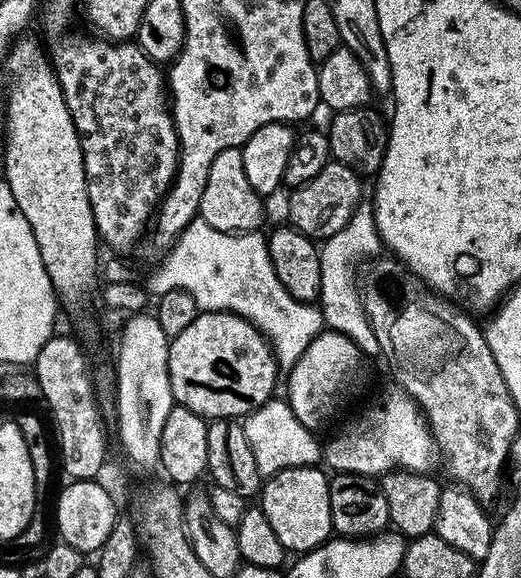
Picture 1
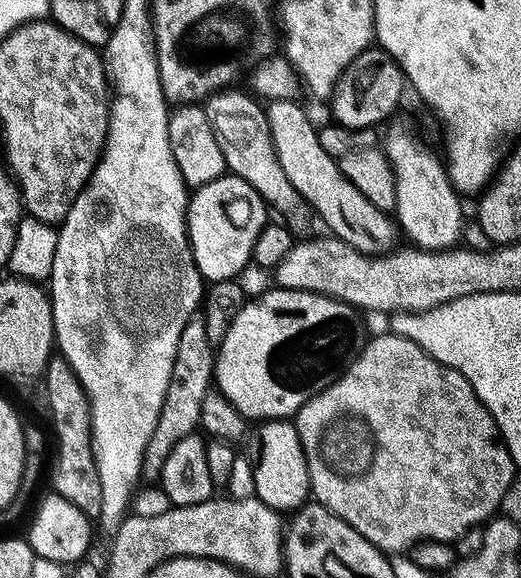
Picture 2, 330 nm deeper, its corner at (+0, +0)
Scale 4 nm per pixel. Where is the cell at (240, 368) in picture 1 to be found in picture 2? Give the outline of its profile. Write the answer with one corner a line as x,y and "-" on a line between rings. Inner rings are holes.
277,287
271,291
245,303
230,330
226,330
226,338
215,349
215,387
252,422
295,417
306,401
326,390
356,361
366,343
365,317
352,305
316,292

